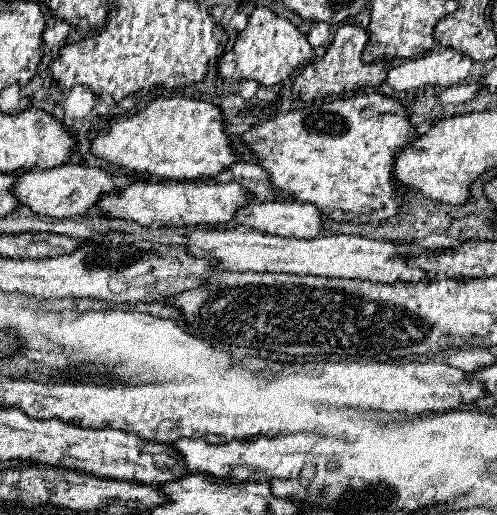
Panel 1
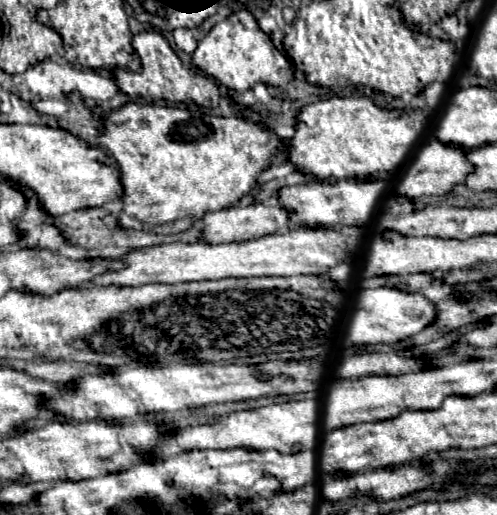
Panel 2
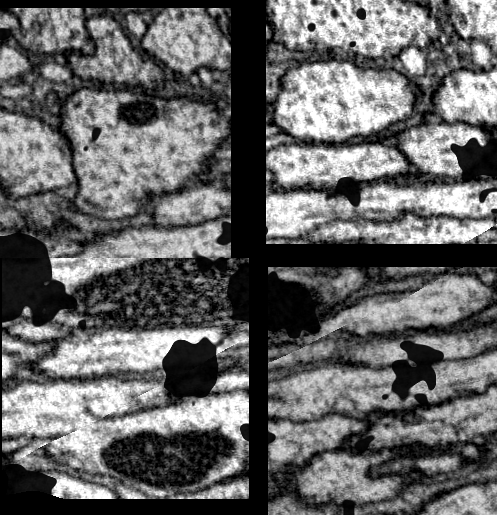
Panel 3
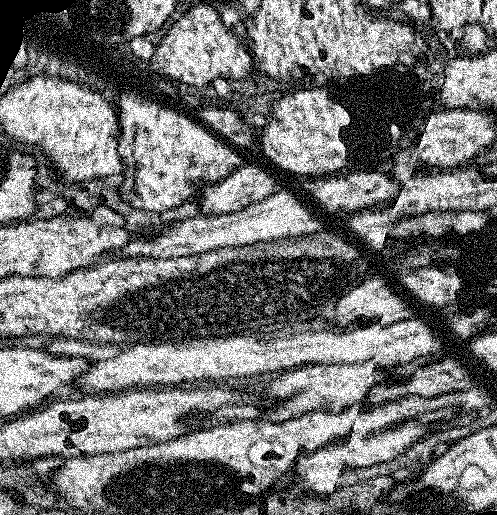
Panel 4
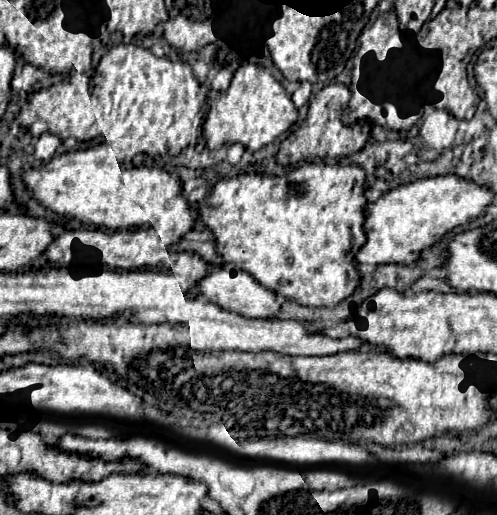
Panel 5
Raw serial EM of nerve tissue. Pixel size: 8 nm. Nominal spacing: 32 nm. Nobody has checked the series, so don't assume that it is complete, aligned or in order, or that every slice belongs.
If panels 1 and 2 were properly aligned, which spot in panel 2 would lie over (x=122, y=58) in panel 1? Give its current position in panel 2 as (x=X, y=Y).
(x=389, y=55)

